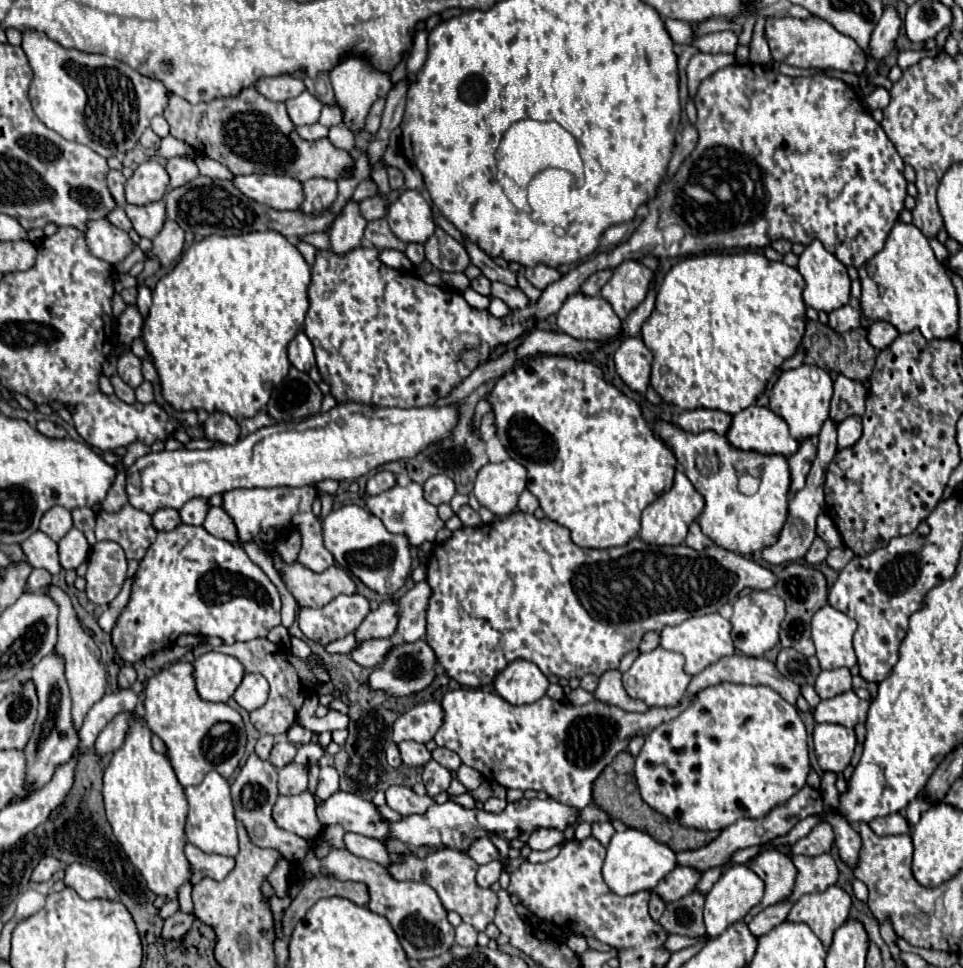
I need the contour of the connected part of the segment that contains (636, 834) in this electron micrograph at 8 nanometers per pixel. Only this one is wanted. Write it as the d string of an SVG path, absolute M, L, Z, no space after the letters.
M618 828L607 846L606 860L602 866L604 882L620 896L628 896L640 890L654 890L658 882L676 868L676 854L666 844L654 840L646 832L640 832L636 828Z

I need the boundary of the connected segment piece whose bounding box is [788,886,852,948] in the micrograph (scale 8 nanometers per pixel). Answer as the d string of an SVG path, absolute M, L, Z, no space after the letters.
M830 886L824 892L802 896L790 910L788 920L806 922L820 942L828 948L832 944L832 934L848 922L852 908L852 898L840 888Z

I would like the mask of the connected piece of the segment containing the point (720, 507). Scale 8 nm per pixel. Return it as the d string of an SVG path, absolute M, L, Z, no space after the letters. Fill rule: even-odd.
M660 422L654 426L658 436L670 444L674 456L684 466L686 476L694 484L694 488L704 496L704 510L698 518L702 532L720 548L726 548L736 554L754 554L760 548L766 548L776 542L776 534L780 532L786 510L788 510L788 488L790 488L790 468L784 456L762 456L758 452L740 452L732 448L726 436L716 432L686 432L668 422ZM698 458L704 458L704 472L698 468ZM764 466L760 474L760 488L754 496L744 496L738 492L738 470L756 470Z

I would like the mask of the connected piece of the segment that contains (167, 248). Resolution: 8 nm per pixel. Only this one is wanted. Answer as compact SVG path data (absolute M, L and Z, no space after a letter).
M166 220L160 234L152 240L150 256L158 256L164 266L168 266L172 260L176 260L184 248L184 230L174 222Z

